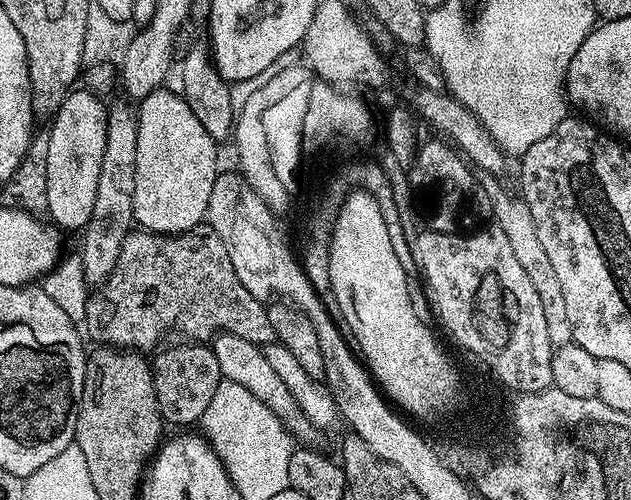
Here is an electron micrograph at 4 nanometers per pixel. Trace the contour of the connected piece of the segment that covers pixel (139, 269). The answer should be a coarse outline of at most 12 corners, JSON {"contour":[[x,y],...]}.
{"contour":[[206,222],[128,232],[85,332],[147,354],[170,332],[276,343]]}

